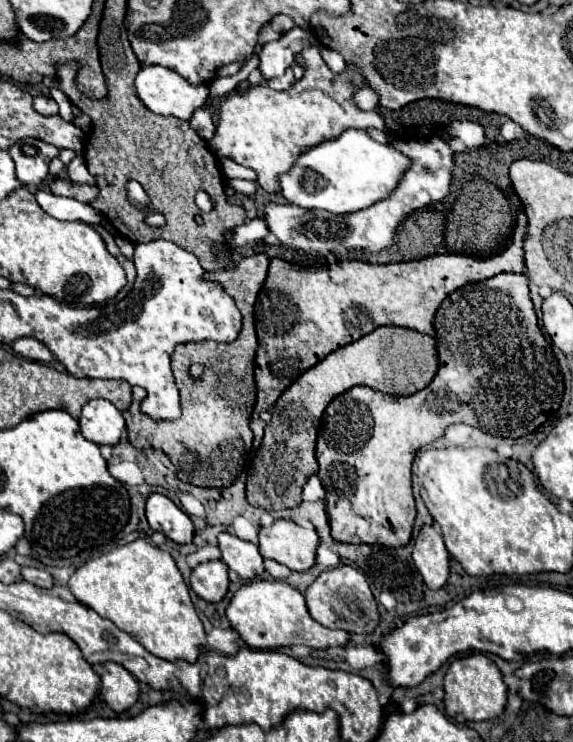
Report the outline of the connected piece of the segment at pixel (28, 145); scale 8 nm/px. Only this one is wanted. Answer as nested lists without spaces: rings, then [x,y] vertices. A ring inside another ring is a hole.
[[[24,137],[24,139],[16,141],[8,149],[8,153],[10,153],[10,157],[16,163],[18,181],[22,181],[22,185],[30,193],[36,193],[38,185],[48,175],[48,161],[58,157],[60,149],[50,145],[50,143],[44,143],[40,139]]]

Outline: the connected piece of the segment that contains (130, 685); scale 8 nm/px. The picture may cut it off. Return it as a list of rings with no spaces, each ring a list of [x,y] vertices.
[[[104,663],[102,693],[104,693],[104,701],[116,713],[122,713],[128,707],[132,707],[138,699],[138,681],[122,665]]]

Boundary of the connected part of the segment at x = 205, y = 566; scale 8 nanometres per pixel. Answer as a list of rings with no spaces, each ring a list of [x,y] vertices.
[[[206,561],[200,563],[192,575],[190,575],[190,585],[200,595],[204,601],[218,603],[224,599],[228,591],[228,565],[224,561]]]

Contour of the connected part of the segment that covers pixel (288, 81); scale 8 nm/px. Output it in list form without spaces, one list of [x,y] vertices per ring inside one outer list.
[[[286,69],[284,77],[270,79],[270,81],[266,81],[266,83],[268,83],[268,87],[270,87],[270,89],[276,89],[276,91],[286,91],[286,89],[290,89],[290,87],[292,87],[292,83],[294,83],[294,81],[296,81],[296,79],[294,79],[292,69]]]

